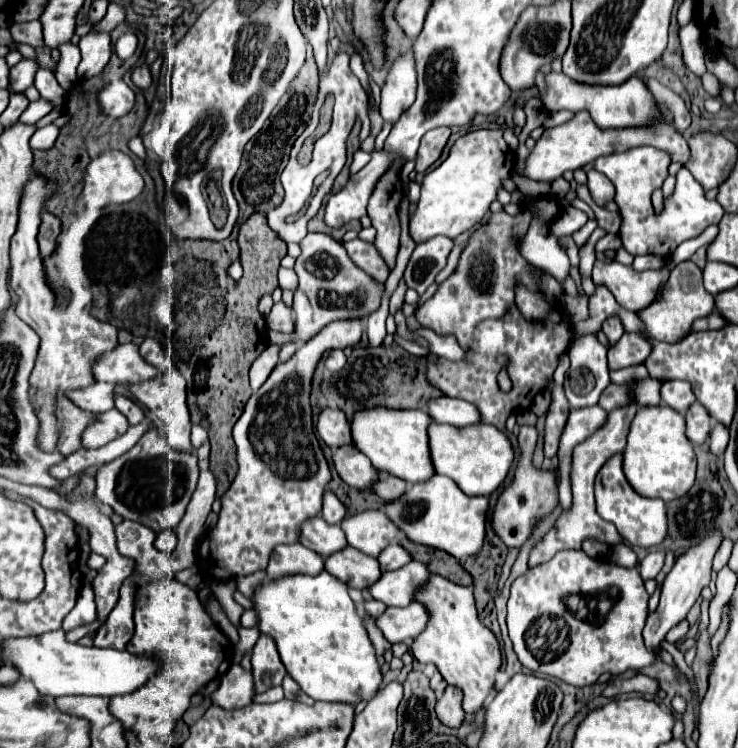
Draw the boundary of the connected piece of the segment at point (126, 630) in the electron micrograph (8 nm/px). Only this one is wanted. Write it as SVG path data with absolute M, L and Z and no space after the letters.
M133 588L127 590L127 600L119 600L115 610L107 616L107 622L97 630L93 646L97 648L121 648L125 650L127 642L133 636Z

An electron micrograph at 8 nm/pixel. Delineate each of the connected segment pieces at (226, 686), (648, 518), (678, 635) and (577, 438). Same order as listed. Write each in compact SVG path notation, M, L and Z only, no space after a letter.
M231 664L229 672L225 672L225 676L221 678L219 688L211 694L213 704L225 710L243 708L253 702L253 696L255 696L253 672L245 670L241 664Z
M615 454L601 470L595 480L595 500L597 500L597 512L603 520L613 522L617 532L633 546L651 548L659 546L667 538L667 506L663 500L649 500L639 496L631 484L627 482L623 474L623 456Z
M683 620L681 624L677 624L669 634L667 634L667 642L671 642L671 644L675 644L675 642L679 642L681 638L685 638L685 634L687 634L687 630L689 630L689 624L687 624L687 620Z
M601 406L577 408L571 410L569 420L565 424L561 444L559 444L559 470L561 481L558 486L558 497L562 509L569 508L572 502L571 492L571 452L577 444L589 438L607 422L607 412Z

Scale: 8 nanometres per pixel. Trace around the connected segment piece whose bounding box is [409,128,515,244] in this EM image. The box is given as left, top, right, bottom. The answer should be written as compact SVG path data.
M503 128L499 130L473 130L457 138L449 150L449 156L421 182L421 198L415 214L409 218L409 236L415 244L427 242L435 236L455 238L473 228L489 212L489 204L497 198L497 188L503 178L509 178L513 170L515 154L503 140Z

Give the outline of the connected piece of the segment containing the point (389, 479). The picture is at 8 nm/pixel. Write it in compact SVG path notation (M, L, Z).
M385 476L385 480L381 484L377 484L375 494L379 494L385 502L395 502L397 498L401 498L407 490L407 482L395 476Z

